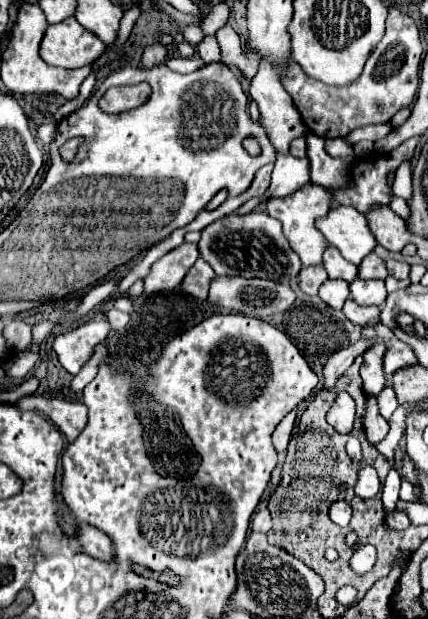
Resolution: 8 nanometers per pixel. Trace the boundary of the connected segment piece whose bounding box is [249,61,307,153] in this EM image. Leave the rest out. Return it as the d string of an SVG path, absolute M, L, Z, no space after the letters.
M265 61L265 63L259 65L259 71L257 71L255 79L251 81L249 93L251 93L251 97L253 97L253 99L257 101L257 105L259 105L259 111L261 111L261 115L263 115L263 117L261 117L261 125L267 129L271 143L275 145L277 151L287 153L289 143L291 143L295 137L305 135L307 129L305 129L305 125L303 125L301 117L299 117L299 111L297 111L297 107L293 105L289 93L287 93L287 91L283 89L283 85L279 83L277 73L275 73L271 61Z

